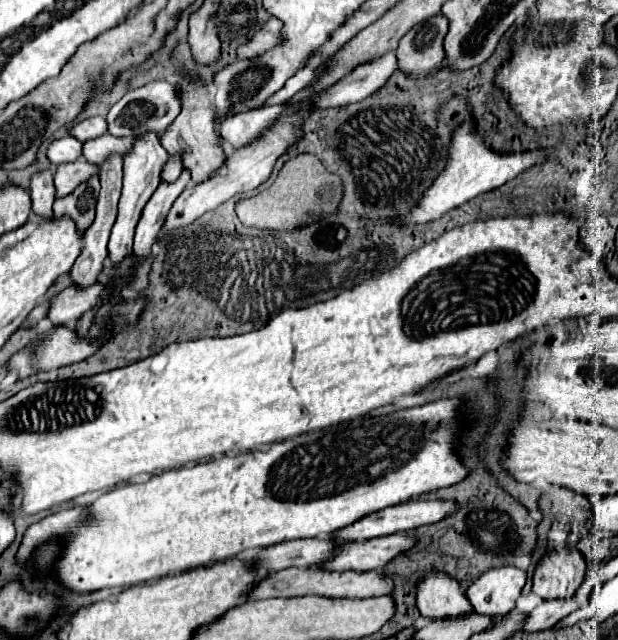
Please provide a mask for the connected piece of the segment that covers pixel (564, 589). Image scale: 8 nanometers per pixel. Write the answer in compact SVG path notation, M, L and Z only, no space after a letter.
M568 546L566 550L552 550L536 566L532 590L544 600L568 598L578 590L584 574L586 560L578 548Z

